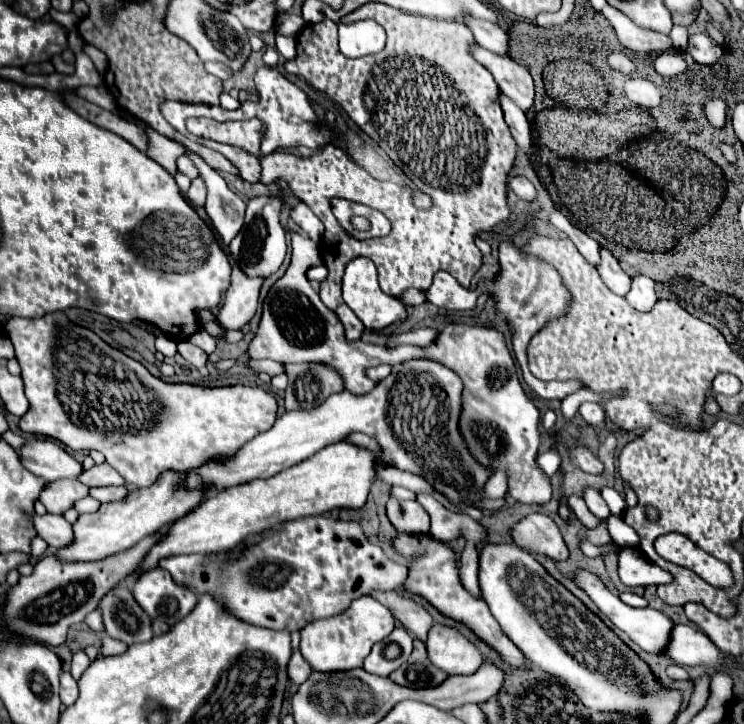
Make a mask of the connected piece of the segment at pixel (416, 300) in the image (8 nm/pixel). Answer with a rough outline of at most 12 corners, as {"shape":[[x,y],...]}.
{"shape":[[413,288],[398,298],[410,307],[426,301],[425,292]]}

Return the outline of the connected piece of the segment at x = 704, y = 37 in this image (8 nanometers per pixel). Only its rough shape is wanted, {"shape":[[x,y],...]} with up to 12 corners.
{"shape":[[707,33],[689,37],[687,53],[713,65],[725,51]]}

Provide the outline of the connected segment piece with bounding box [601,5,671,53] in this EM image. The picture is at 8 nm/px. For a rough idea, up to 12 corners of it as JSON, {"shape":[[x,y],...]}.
{"shape":[[605,5],[619,41],[635,53],[669,51],[667,35],[633,25],[619,9]]}

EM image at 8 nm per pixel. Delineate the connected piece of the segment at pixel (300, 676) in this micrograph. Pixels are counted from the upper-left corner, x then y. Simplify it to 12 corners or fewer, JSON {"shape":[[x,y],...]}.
{"shape":[[295,651],[289,661],[289,677],[299,685],[311,673],[309,665]]}

